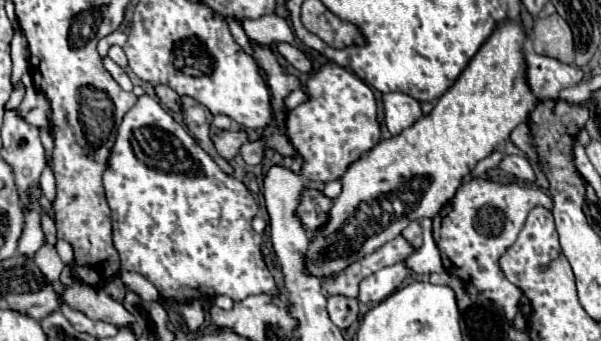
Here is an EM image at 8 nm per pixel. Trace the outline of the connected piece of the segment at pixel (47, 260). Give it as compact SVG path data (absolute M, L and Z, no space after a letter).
M45 244L43 250L39 250L39 254L35 254L35 264L37 264L39 270L43 272L43 276L49 280L49 284L51 284L53 290L55 290L55 294L61 296L61 294L67 290L67 286L61 282L61 272L63 272L65 264L61 262L55 246Z

